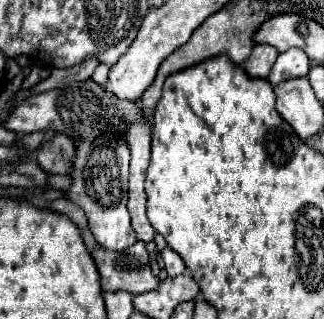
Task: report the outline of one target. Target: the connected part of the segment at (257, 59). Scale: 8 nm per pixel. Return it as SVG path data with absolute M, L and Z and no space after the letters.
M257 44L249 56L249 60L243 64L245 72L255 78L267 78L279 52L267 44Z

